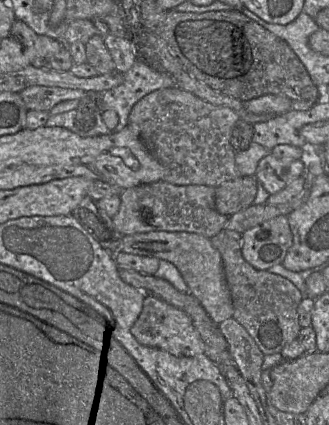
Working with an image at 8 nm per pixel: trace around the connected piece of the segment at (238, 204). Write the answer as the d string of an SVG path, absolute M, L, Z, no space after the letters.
M239 176L233 180L225 181L215 188L216 210L230 216L248 208L257 194L257 178L252 176Z

